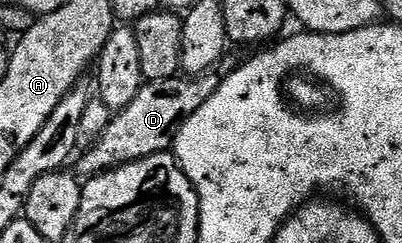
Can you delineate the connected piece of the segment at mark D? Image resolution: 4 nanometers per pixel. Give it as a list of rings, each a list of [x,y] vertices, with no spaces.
[[[211,70],[193,78],[177,75],[170,80],[143,83],[140,94],[136,94],[133,102],[115,115],[102,137],[77,157],[77,175],[82,178],[98,176],[101,172],[111,172],[122,164],[131,164],[140,158],[167,151],[184,122],[188,122],[188,118],[192,118],[192,114],[196,114],[196,110],[200,110],[200,106],[204,106],[204,102],[208,102],[212,94],[216,94],[223,81],[223,77],[216,73],[217,71]]]

